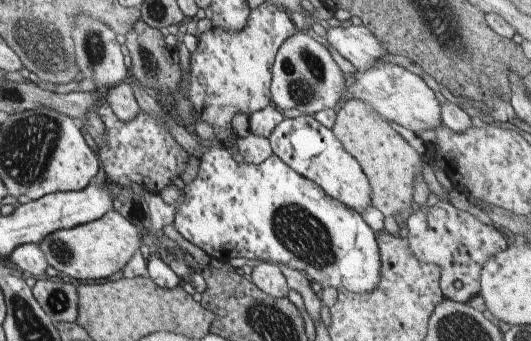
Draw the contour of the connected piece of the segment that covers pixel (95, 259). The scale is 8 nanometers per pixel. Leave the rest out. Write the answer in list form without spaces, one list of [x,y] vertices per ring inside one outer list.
[[[114,209],[97,220],[57,230],[39,242],[49,265],[61,272],[61,276],[71,276],[78,280],[101,280],[123,270],[137,250],[144,250],[143,235],[129,220]]]

